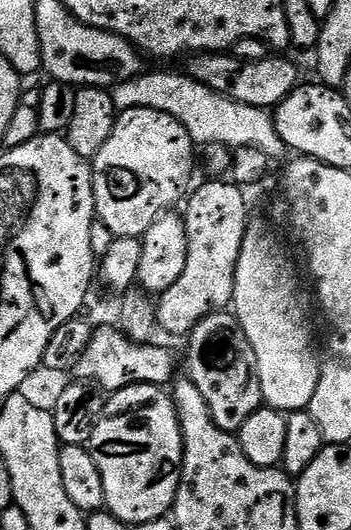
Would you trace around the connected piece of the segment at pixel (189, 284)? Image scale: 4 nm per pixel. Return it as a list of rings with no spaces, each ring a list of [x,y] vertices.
[[[225,178],[210,179],[210,184],[201,184],[192,189],[184,205],[183,219],[189,227],[189,253],[187,270],[167,291],[160,293],[157,304],[157,322],[162,333],[188,337],[193,328],[212,312],[230,307],[235,290],[235,270],[243,246],[245,230],[251,223],[245,196],[238,185]]]

